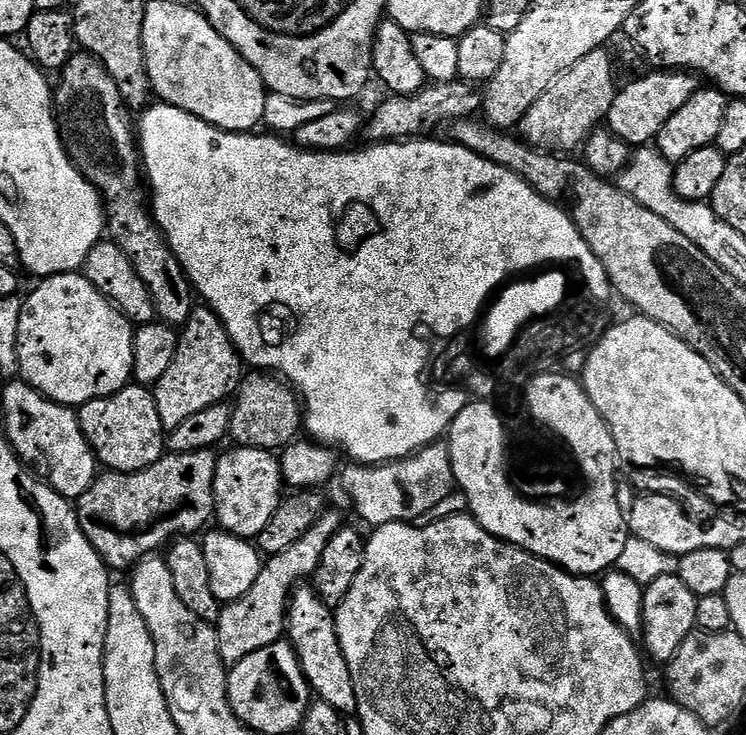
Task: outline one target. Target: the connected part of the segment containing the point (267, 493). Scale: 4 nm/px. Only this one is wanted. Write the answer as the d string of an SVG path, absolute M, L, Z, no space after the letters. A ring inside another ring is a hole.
M232 446L225 456L218 460L218 470L214 474L214 520L223 531L252 540L262 534L266 522L270 522L274 510L278 510L282 499L282 477L280 461L273 453L261 448Z

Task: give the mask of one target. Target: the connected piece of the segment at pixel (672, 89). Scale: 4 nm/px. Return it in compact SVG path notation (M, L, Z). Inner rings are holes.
M652 70L649 73L649 76L640 76L617 91L606 117L608 131L621 136L630 146L644 146L655 141L662 126L670 122L670 114L682 110L682 106L686 106L698 91L695 75L671 70Z

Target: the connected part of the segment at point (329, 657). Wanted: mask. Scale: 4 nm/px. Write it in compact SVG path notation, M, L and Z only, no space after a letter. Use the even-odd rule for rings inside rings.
M311 586L297 587L288 601L288 622L286 640L296 651L298 662L308 679L308 687L319 699L330 702L334 710L341 714L352 714L356 711L356 695L354 694L354 678L350 674L350 666L342 654L342 646L338 642L336 617L333 609L328 608L318 598L315 588Z

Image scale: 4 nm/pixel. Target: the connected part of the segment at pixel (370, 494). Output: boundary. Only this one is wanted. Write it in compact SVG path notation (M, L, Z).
M447 443L427 444L425 448L407 456L404 460L391 460L389 464L369 466L355 462L339 473L338 481L346 495L352 499L356 512L375 530L387 524L416 522L427 512L434 510L442 498L454 490L456 479L452 473L452 463Z

